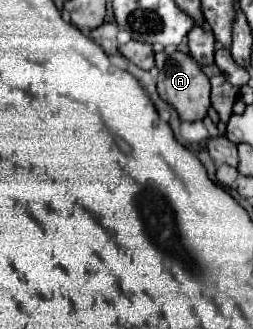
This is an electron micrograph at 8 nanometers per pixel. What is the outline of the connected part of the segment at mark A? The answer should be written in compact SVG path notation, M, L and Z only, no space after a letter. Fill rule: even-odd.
M159 52L155 54L155 62L159 68L159 76L157 76L157 92L159 96L171 104L181 120L203 120L207 114L207 108L211 106L209 102L209 78L201 72L201 68L197 66L197 62L183 52Z

